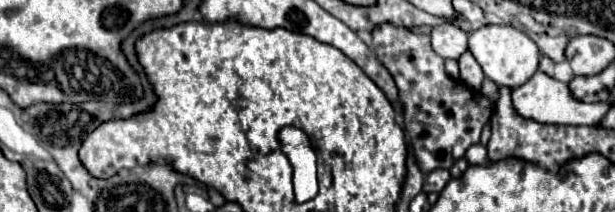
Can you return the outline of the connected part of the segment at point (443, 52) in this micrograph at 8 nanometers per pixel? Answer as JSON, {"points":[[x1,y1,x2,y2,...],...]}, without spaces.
{"points":[[444,23,434,27,432,33,432,49,444,59,458,59,468,49,468,33,452,23]]}

